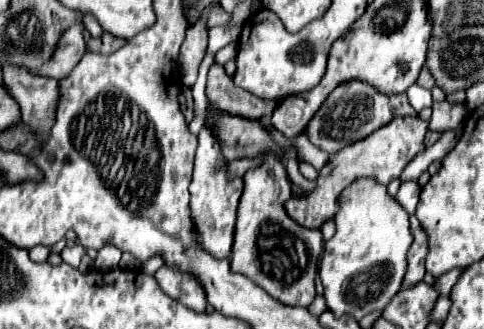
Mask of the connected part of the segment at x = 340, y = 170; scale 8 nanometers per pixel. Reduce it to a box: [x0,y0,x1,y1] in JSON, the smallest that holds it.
[287,115,429,229]

